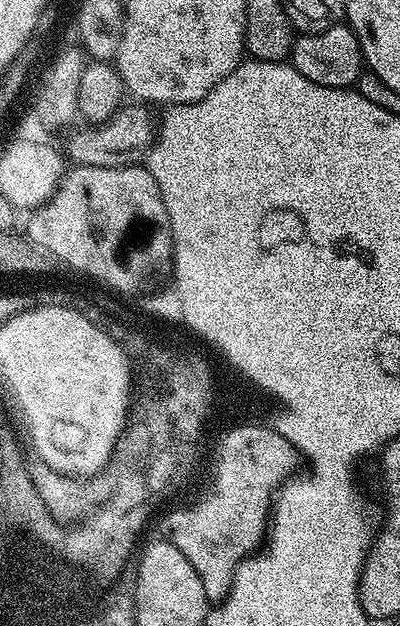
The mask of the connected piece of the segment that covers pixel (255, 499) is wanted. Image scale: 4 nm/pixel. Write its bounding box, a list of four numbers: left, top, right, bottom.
[165,424,300,604]

